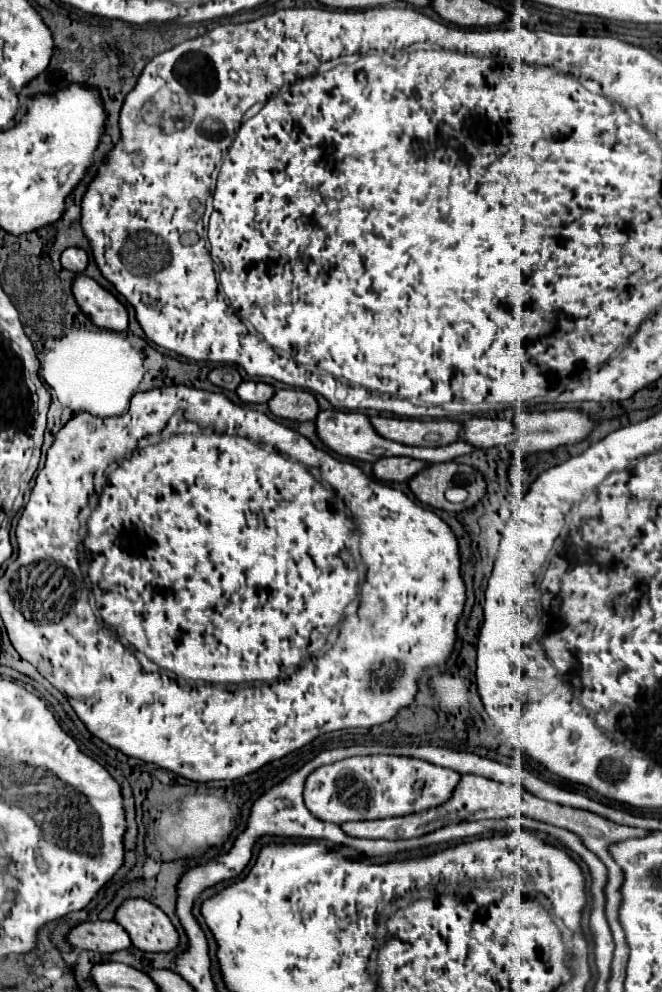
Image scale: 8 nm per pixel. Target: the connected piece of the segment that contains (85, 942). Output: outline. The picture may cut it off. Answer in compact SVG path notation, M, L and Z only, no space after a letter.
M84 922L78 924L68 940L78 948L78 950L92 950L98 954L114 954L118 950L128 950L132 948L130 934L118 924L118 922Z

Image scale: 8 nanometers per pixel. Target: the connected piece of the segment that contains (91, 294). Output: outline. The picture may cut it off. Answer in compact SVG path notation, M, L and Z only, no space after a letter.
M78 276L72 284L76 302L80 302L82 312L98 326L114 332L128 330L128 310L126 306L98 282L88 276Z

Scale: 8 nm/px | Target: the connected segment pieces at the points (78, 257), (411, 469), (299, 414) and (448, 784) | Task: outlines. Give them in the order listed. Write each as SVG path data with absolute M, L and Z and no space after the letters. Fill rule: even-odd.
M68 248L60 256L60 262L66 270L70 270L74 274L82 274L88 266L88 252L82 250L82 248Z
M380 458L374 464L372 472L382 482L408 482L426 466L428 462L414 460L414 458Z
M278 390L274 398L268 402L270 410L278 418L286 420L296 420L296 422L306 422L306 420L316 420L320 406L316 398L306 392L306 390Z
M356 756L314 770L306 780L304 794L306 808L314 818L332 824L344 824L426 812L448 802L458 784L458 772L434 766L424 760L396 756Z

